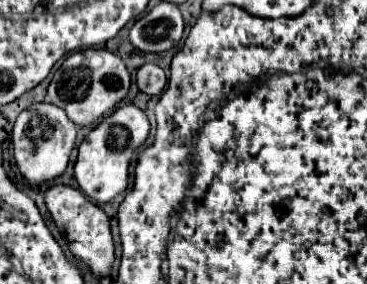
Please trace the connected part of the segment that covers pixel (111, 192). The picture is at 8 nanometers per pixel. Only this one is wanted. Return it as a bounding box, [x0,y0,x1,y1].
[75,104,151,202]

